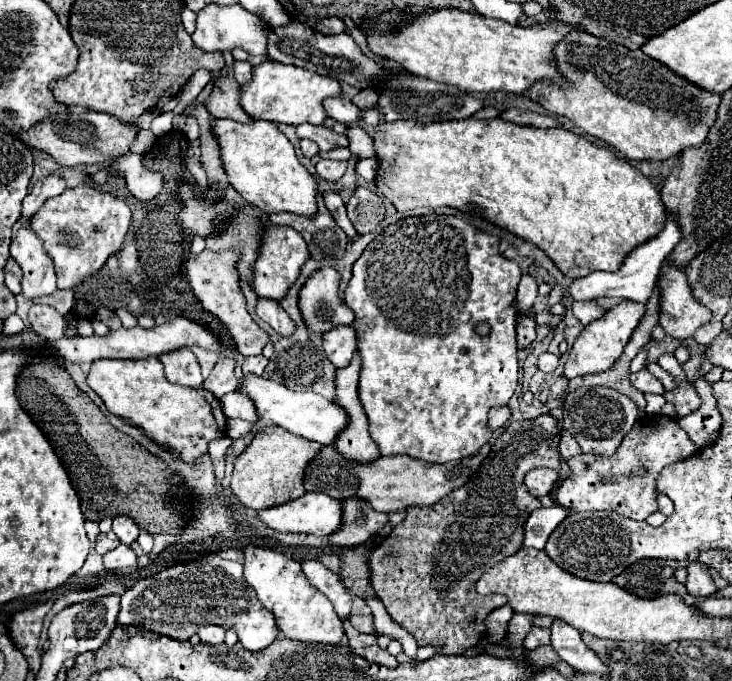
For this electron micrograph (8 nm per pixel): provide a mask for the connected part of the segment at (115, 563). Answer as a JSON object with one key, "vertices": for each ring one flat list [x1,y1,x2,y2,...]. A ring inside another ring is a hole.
{"vertices":[[120,543,114,551,108,551,104,555,104,567,110,571,132,569,132,567,136,567,136,553,132,551,132,547,126,547]]}

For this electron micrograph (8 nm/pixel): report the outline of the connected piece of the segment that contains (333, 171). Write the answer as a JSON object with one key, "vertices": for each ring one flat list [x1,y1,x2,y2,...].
{"vertices":[[322,159,316,165,316,171,322,179,326,181,340,181,340,177,346,173,346,161,332,161,332,159]]}

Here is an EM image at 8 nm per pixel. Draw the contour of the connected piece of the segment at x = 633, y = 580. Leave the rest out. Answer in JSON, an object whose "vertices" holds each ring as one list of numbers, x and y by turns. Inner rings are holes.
{"vertices":[[642,559,630,565,626,571,622,571,618,577,614,577,612,583,642,599,676,593,682,597,686,605,698,603,698,599,694,599,686,591,686,587,674,579,674,571,662,559]]}

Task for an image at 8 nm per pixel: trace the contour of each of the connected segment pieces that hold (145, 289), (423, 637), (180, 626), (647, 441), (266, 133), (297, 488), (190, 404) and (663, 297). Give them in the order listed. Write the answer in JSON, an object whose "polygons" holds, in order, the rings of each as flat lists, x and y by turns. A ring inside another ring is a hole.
{"polygons":[[[170,131,164,137,158,137,148,153,144,153,142,163,146,167,164,167,164,189,152,201,140,201,128,193,124,177,120,173,110,175,108,181,102,185,102,191,122,197,126,205,132,209,132,223,126,233,122,247,96,271,92,277,84,279,74,287,74,309,72,313,80,319,94,319,96,309,106,307,110,311,126,309,134,317,140,315,182,315,196,323,208,327,214,335,220,337,224,349,230,349,230,333,226,327,218,325,218,319,204,311,196,295,192,293,186,277,186,261,190,255,190,235,182,233,182,225,176,219,176,181,178,177,190,177,186,169,186,149,188,141,186,135,180,131]],[[540,415,540,417,532,419,532,421,526,421,526,419,522,419,522,421,512,421,512,423,504,429,504,433,500,433,498,439,492,443,490,455,488,455,486,461,478,467,478,471,474,473,474,477,472,477,468,483,464,483,464,487,450,491,450,495,446,495,446,497,444,497,442,501,438,501,434,507,408,507,408,509,406,509,406,517,404,517,404,519,392,529,392,533,370,553,370,559,368,559,368,565,370,565,370,583,372,583,374,591,376,591,376,597,384,603,388,615,390,615,398,625,402,625,402,627,418,641,420,647,426,647,426,645,442,645,442,649,440,649,442,655,462,655,466,649,474,647,478,641,484,639,484,635,486,635,486,617,488,617,494,609,504,607,504,605,506,605,506,597,504,597,504,595,488,595,488,597,478,595,476,589,474,589,474,585,476,585,476,581,486,573,486,569,494,567,498,561,506,559,508,555,514,555,514,553,522,547,524,523,526,523,526,519,528,519,528,513,532,513,534,509,542,507,540,501,528,493,528,489,526,489,526,485,524,485,524,475,526,475,530,469,534,469,534,467,550,467,550,469,556,469,556,471,560,469,558,435,560,435,560,429,558,429,558,425,556,425,556,419,550,417,550,415]],[[210,553,200,561,172,565,152,577,136,581,122,595,118,623,146,627,178,641,188,641,198,627,218,625,236,631,240,643,250,651,268,647,280,633,274,615,258,601,252,587,244,581,242,563,226,561,218,557,218,553]],[[642,415,634,427,624,435,612,457,598,457,580,453,566,459,570,475,556,485,554,501,570,511,614,511,618,515,644,521,650,513,658,511,656,497,656,475,666,465,682,461,696,453,694,443,686,431,666,415],[636,469,646,469,644,475,634,475]],[[214,119,212,135,220,147,220,161,230,185,262,213,296,213,310,217,316,207,316,179,298,161,292,143,280,133,272,121,238,123,232,119]],[[268,425,258,429,252,443,234,459,234,473,230,481,232,495,246,507,254,511,270,509,274,505,284,505,306,493,302,485,304,469,316,451,322,449,320,443,310,443,278,425]],[[158,357,142,361,98,359,90,367,86,383,112,415,142,429,156,443,170,447,186,463,206,455,208,443,226,433,226,417,220,401,206,389,186,389,168,383]],[[668,261,662,263,660,275,658,275,658,289,660,289,660,325,666,329,666,335,676,339,688,339,694,335,698,327,710,321,710,311,704,309,694,297,686,283,686,273,682,267,676,267]]]}

